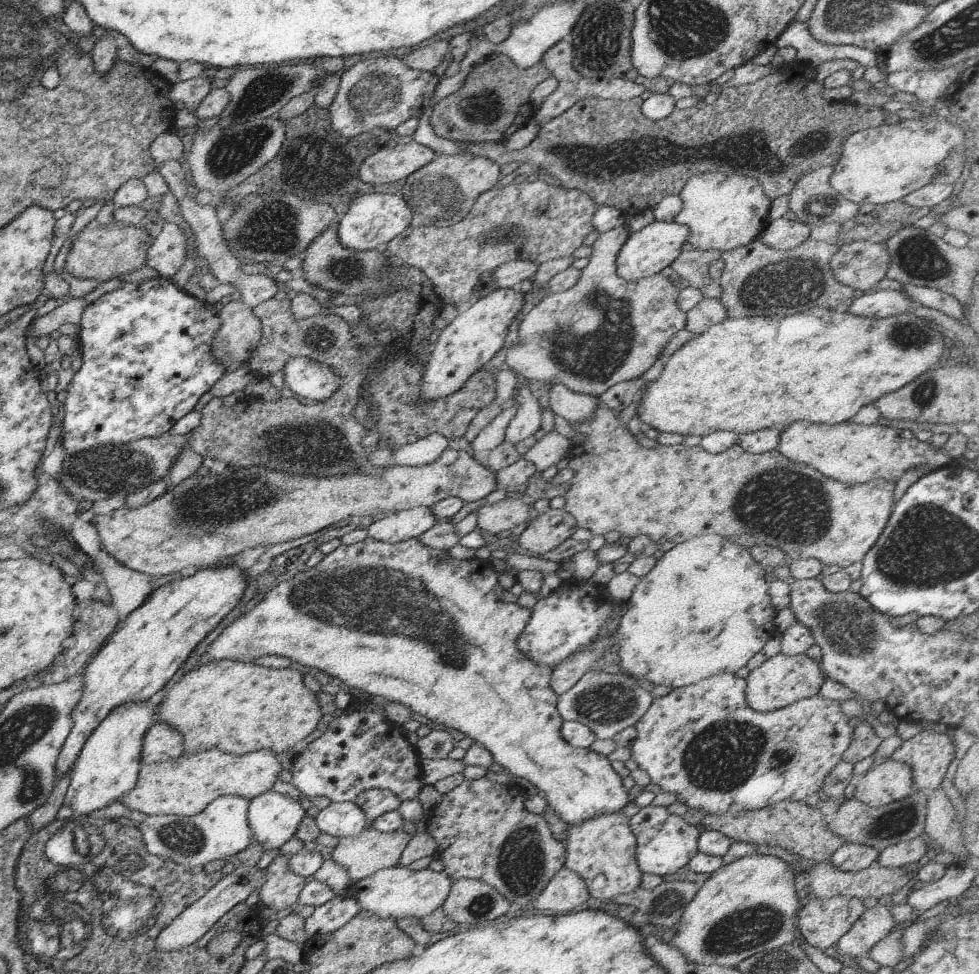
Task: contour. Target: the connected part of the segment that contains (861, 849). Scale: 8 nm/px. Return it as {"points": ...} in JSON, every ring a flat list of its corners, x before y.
{"points":[[848,843,834,851,830,861,842,872,855,872,868,868,877,861,878,855,872,846]]}

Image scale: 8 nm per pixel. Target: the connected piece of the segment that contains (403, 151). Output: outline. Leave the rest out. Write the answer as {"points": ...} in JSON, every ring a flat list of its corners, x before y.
{"points":[[411,141,395,147,382,146,366,158,358,170,358,178,366,184,386,184,408,178,436,158,436,152]]}

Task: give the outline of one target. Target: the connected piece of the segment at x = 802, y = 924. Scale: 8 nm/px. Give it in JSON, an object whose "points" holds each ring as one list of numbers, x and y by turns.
{"points":[[845,895,808,899,798,912,798,930,802,938,822,951,835,945,866,912,862,901]]}

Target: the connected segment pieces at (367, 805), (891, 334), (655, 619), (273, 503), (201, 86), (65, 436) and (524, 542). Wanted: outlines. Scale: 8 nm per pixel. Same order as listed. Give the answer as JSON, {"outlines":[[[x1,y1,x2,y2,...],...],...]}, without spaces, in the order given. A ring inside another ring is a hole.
{"outlines":[[[370,789,356,796,356,806,362,808,368,822,374,822,376,818,390,811,396,811,402,802,396,798,396,793,388,789]],[[816,306,809,308,801,313,784,315,770,315,758,317,732,318,728,316,721,323,712,325,706,332,694,336,692,340,688,340,682,348,678,348,668,362,662,368,660,376,653,375,651,381,646,384,642,396,640,396,640,404,636,418,640,418,644,424,648,424,654,428,656,432,674,432,680,436,704,436,710,434,712,428,714,430,730,430,736,434,744,434,744,432,754,432,754,430,762,430,770,427,776,427,774,424,782,424,782,428,790,426,792,422,824,422,824,424,840,424,852,418,864,404,870,404,874,400,886,396,896,390,902,390,905,385,913,382,927,372,932,372,940,367,940,359,944,358,944,354,948,352,953,354,951,348,952,334,947,330,942,330,940,325,925,320,914,315,913,309,908,309,902,314,890,316,888,318,862,318,862,316,854,316,848,312,836,312,824,306]],[[708,534,708,536,700,536,686,540,686,542,678,543,671,550,664,553,664,555,657,560,656,566,646,576,641,577,640,584,634,588,632,596,627,600,628,608,622,616,617,633,618,648,616,649,619,656,619,666,630,676,642,679,645,683,652,682,655,686,668,686,668,688,678,688,686,685,697,683,699,680,710,678,711,676,722,674,724,672,735,673,740,668,746,666,749,660,758,654,766,645,766,642,776,632,775,616,777,609,772,605,771,597,769,594,770,581,766,580,766,575,769,572,768,568,764,568,757,562,748,550,740,548,736,542,732,540,724,540,720,536]],[[455,449,444,450,440,454,440,458,428,466,400,466,400,465,390,465,389,467,383,469,370,469,364,471,360,474,346,474,346,476,336,476,336,478,312,478,312,476,300,476,300,474,288,474,288,472,280,472,280,470,270,470,269,465,254,463,250,468,248,467,239,467,234,468,230,467,224,460,214,459,213,466,209,469,212,473,206,474,206,476,197,475,190,476,186,478,184,482,180,482,178,486,174,488,169,488,166,491,166,494,162,494,160,498,156,498,152,504,146,504,146,506,140,506,140,508,135,508,132,510,127,506,115,509,106,515,95,515,92,516,90,524,96,527,98,535,101,538,102,547,105,548,106,552,110,556,114,557,120,564,126,566,126,568,136,570,138,572,144,572,144,574,150,574,152,577,161,577,166,576,166,574,180,573,180,570,184,568,206,568,207,566,213,566,216,564,222,564,222,562,228,562,228,558,240,554,243,550,250,550,250,548,256,548,256,546,271,546,278,544,280,542,288,542,288,540,294,540,300,538,301,536,308,536,308,534,314,534,318,530,323,528,328,528,336,522,342,520,348,520,357,516,370,516,375,514,386,514,391,515,398,513,399,511,406,511,411,508,416,507,428,507,433,508,436,502,448,497,456,497,460,500,463,500,464,503,467,502,476,502,488,496,498,489,498,484,496,484,496,471,492,471,487,465,484,465,480,457,474,457,471,453,461,450,457,451]],[[203,75,187,81,178,81,172,84,169,102,180,102,180,104,184,104,184,108,188,112,194,113,198,108,198,104,211,91,210,84,210,78]],[[165,277,152,278,152,280,126,280,122,282,116,290,100,296,98,300,92,301,89,306,86,306,82,312,80,322,80,338,78,344,82,349,82,368,74,374,74,378,68,386,68,396,62,404,60,414,61,437,64,442,69,456,75,456,76,453,82,450,92,450,98,446,116,446,116,444,128,444,128,442,136,442,140,438,158,438,166,434,180,420,194,410,194,406,200,396,210,391,212,386,222,378,225,374,224,366,216,362,214,354,212,354,213,338,220,328,220,319,218,316,218,307,209,303,207,300,191,295,184,289,180,290,176,284,173,284,171,279]],[[564,508,551,509,530,522,530,526,520,534,518,542,524,550,543,555,572,538,576,529,576,518,570,512]]]}

